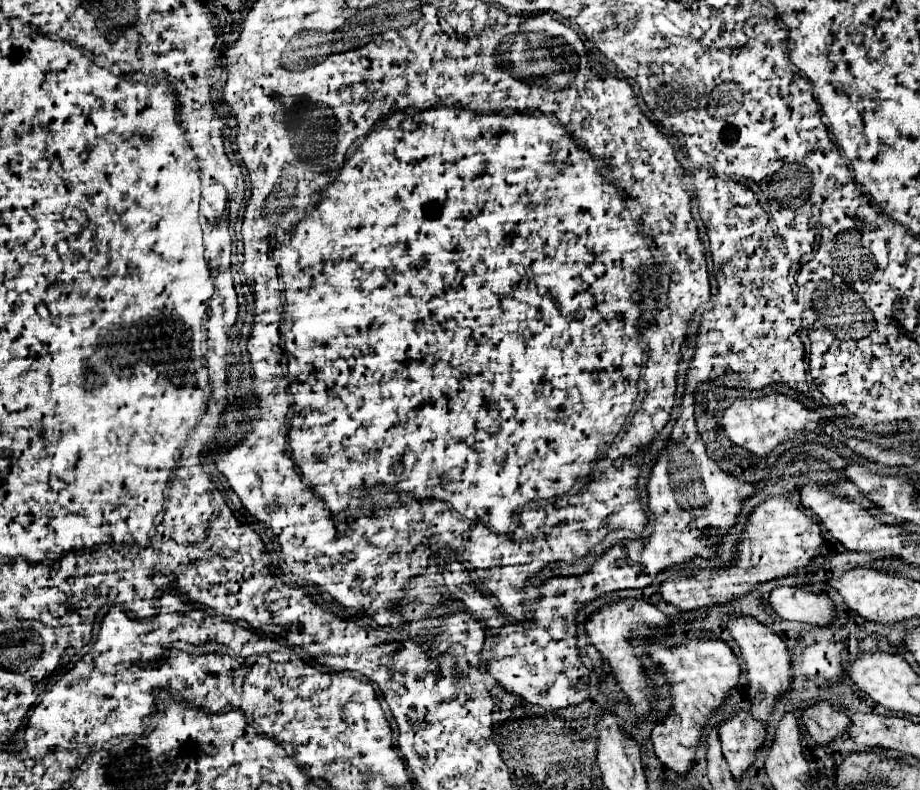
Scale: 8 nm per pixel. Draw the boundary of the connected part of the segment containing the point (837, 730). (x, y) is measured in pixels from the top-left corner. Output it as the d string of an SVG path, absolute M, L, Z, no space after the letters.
M819 699L817 703L805 707L801 715L801 723L805 725L813 741L819 745L829 743L837 735L845 733L845 729L849 727L849 719L825 699Z

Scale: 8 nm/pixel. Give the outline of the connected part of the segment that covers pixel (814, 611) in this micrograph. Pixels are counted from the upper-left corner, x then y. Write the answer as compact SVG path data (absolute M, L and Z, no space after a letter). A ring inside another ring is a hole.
M775 587L767 601L781 619L809 625L829 625L835 619L835 607L827 595L815 595L801 587Z

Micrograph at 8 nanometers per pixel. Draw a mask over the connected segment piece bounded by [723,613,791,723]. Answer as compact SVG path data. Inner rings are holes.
M729 613L723 619L727 621L727 629L741 649L741 659L745 663L747 695L751 699L751 715L755 715L755 719L767 723L767 719L771 715L771 709L775 705L775 697L779 693L787 691L787 687L789 687L789 679L791 679L789 651L787 651L783 639L779 635L775 635L775 631L769 625L759 623L751 615Z

